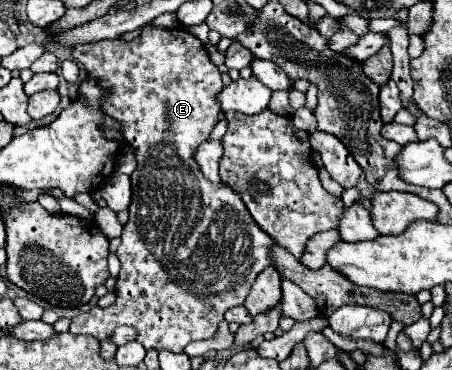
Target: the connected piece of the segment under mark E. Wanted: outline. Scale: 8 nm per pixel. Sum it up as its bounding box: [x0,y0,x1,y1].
[69,25,273,353]

